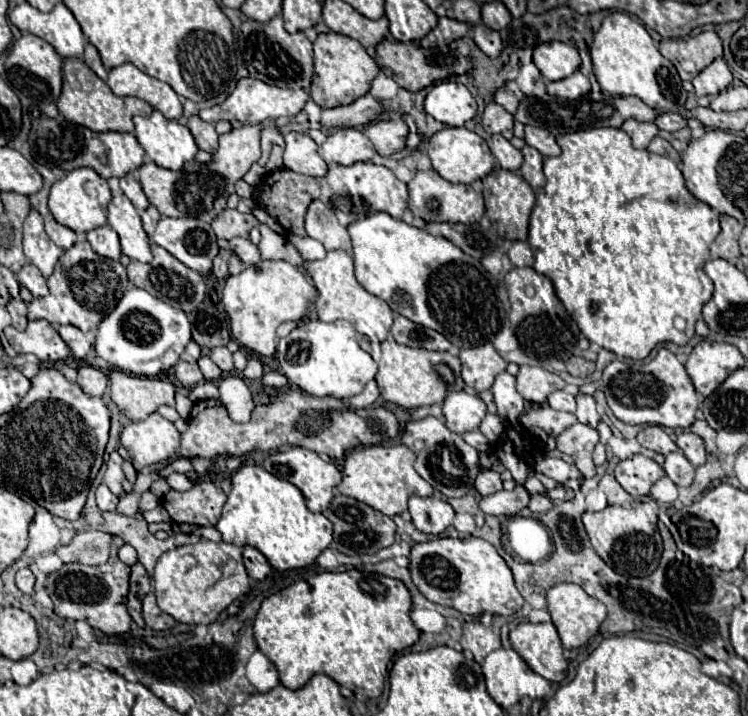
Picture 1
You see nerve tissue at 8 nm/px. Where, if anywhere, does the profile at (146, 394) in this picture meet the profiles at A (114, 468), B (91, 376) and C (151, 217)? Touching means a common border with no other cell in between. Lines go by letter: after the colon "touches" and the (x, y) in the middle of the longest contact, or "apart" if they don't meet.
A: apart
B: touches (107, 381)
C: apart

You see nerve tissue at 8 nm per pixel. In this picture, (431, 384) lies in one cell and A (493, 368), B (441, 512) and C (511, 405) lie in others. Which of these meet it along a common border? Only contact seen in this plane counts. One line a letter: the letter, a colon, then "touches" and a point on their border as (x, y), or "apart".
A: touches (460, 367)
B: apart
C: apart

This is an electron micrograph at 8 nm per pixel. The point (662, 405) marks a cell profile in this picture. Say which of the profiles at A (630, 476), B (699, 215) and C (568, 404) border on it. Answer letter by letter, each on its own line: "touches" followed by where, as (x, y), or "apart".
A: apart
B: touches (645, 359)
C: apart

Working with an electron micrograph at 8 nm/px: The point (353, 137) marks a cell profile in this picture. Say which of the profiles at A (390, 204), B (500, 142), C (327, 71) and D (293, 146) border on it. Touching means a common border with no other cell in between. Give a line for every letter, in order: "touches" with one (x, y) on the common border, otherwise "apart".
A: touches (357, 162)
B: apart
C: apart
D: touches (319, 153)

